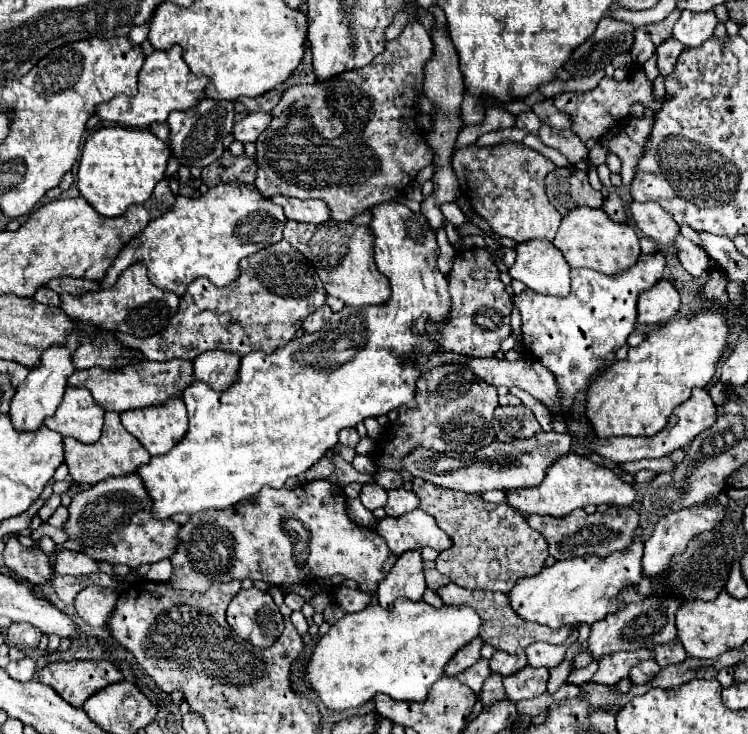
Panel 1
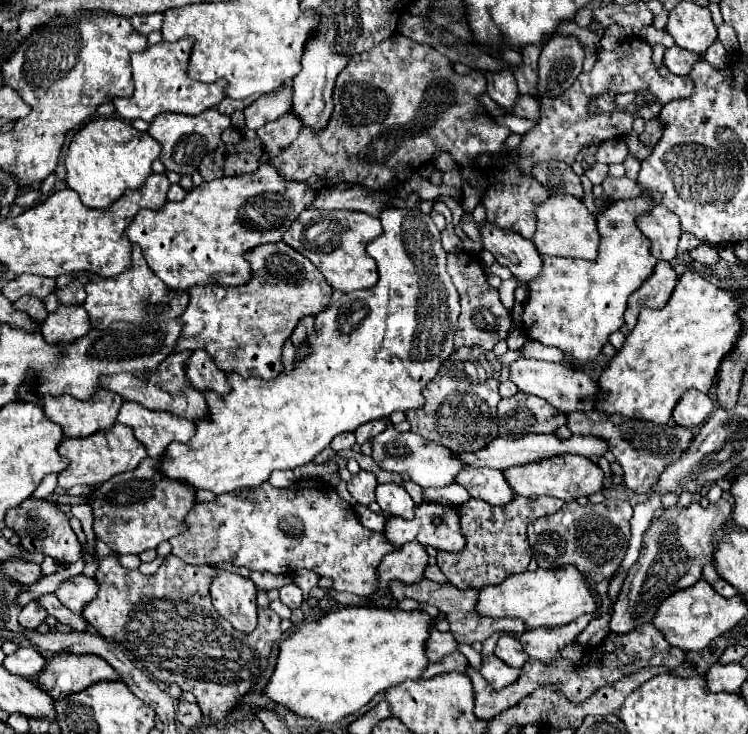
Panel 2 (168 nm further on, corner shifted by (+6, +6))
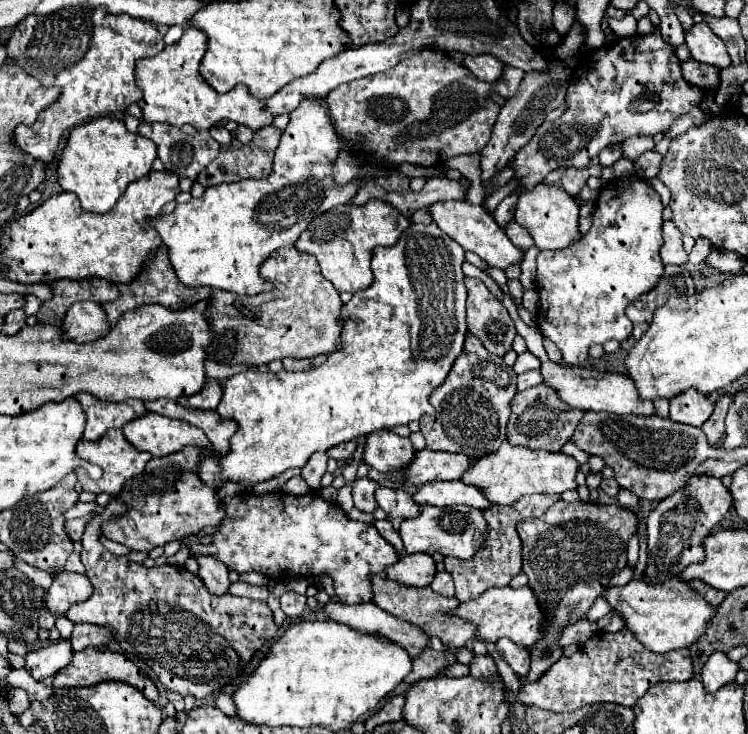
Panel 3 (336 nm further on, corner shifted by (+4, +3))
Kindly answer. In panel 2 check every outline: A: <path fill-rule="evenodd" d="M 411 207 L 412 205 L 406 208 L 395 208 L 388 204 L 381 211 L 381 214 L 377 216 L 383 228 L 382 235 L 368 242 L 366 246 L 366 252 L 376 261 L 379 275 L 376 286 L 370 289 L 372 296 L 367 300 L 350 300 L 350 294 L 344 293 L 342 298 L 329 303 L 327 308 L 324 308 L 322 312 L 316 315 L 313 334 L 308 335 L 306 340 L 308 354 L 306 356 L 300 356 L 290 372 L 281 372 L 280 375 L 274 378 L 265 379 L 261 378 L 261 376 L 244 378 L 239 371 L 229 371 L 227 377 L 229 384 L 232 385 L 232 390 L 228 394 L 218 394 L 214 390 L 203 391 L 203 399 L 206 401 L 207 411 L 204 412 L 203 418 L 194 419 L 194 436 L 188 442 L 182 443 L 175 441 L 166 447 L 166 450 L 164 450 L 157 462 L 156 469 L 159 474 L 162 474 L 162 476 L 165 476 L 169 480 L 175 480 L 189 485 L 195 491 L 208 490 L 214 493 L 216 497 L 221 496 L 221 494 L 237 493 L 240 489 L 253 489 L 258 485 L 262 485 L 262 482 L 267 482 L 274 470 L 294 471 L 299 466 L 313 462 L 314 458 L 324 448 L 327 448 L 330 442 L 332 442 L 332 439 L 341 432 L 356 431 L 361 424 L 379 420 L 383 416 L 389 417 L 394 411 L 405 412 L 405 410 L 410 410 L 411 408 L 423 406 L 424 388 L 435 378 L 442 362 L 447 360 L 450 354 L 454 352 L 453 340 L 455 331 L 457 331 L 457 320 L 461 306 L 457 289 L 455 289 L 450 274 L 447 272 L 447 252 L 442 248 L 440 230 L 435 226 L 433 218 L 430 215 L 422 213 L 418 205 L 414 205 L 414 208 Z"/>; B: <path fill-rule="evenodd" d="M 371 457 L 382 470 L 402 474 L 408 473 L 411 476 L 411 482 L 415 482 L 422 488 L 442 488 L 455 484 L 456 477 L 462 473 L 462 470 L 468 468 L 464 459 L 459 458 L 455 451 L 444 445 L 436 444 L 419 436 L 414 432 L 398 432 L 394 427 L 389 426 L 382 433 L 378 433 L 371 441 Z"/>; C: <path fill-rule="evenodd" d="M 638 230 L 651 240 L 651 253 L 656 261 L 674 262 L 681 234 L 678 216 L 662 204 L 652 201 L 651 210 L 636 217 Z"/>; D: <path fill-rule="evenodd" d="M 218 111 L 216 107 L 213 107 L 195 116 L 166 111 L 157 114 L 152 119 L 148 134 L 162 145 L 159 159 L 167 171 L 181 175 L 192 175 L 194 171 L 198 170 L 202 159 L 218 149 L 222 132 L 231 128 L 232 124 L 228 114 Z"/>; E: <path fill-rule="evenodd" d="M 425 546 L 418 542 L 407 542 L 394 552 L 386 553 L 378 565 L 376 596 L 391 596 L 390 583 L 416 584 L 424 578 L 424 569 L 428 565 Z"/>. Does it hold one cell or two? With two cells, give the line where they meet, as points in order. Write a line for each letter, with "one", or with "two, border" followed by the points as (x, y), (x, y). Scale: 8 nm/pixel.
A: one
B: one
C: one
D: one
E: one

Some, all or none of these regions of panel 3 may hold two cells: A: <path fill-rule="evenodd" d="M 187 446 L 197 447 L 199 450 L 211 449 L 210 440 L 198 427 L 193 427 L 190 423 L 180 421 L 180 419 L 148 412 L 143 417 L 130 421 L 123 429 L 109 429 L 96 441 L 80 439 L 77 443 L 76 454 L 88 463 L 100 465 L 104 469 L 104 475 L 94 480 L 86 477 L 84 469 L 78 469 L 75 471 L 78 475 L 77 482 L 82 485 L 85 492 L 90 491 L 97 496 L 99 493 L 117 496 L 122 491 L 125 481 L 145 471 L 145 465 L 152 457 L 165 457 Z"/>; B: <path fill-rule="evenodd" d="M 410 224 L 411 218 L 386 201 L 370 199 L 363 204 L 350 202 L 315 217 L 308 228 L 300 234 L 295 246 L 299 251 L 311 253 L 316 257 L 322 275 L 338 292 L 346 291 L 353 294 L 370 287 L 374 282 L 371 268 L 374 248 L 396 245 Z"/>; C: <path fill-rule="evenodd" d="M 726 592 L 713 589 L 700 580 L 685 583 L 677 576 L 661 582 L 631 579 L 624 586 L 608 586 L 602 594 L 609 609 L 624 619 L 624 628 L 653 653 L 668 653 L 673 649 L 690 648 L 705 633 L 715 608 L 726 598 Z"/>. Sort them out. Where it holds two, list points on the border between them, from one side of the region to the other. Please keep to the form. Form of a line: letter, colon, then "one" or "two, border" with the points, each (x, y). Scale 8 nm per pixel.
A: two, border (122, 429), (123, 435), (130, 443), (139, 450), (149, 452), (153, 456)
B: one
C: two, border (689, 583), (688, 585), (714, 608)

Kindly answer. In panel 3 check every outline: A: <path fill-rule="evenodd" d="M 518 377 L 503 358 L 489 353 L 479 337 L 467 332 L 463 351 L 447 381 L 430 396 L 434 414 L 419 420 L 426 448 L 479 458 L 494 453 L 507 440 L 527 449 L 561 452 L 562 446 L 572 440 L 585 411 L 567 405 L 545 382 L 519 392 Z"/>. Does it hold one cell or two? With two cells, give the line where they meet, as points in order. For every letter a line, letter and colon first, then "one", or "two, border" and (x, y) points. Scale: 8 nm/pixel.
A: two, border (518, 391), (510, 402), (510, 414), (506, 424), (507, 439)

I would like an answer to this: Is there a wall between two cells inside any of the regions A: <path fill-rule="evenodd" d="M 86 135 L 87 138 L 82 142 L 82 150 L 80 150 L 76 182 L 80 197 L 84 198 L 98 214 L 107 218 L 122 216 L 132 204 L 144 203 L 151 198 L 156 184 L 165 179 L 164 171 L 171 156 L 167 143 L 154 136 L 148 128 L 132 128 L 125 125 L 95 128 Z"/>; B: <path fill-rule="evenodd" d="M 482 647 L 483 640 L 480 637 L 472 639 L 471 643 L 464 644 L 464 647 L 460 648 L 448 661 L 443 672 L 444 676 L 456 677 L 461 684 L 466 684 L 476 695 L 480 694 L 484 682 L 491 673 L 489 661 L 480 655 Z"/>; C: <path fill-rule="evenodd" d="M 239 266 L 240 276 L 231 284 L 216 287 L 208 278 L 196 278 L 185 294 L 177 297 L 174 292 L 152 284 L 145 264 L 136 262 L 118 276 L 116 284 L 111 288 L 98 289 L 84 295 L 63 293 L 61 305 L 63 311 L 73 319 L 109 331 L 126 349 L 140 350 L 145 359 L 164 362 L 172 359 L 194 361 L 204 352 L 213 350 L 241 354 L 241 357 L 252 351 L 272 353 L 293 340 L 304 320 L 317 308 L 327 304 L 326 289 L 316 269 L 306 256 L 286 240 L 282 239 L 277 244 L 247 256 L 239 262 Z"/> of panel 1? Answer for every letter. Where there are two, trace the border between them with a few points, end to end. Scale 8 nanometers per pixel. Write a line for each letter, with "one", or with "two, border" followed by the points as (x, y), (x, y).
A: one
B: two, border (481, 657), (468, 667), (455, 676)
C: two, border (180, 297), (176, 313), (159, 332), (149, 336), (138, 337), (116, 329), (109, 331)

